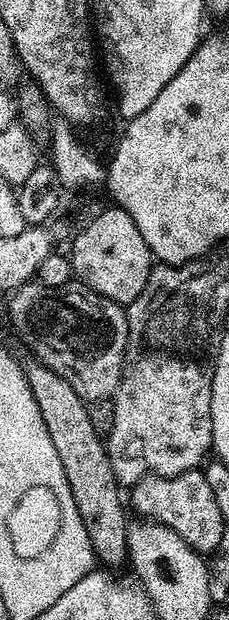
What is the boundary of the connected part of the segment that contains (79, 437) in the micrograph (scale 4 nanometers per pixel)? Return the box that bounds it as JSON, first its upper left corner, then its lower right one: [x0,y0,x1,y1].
[22,357,130,569]

